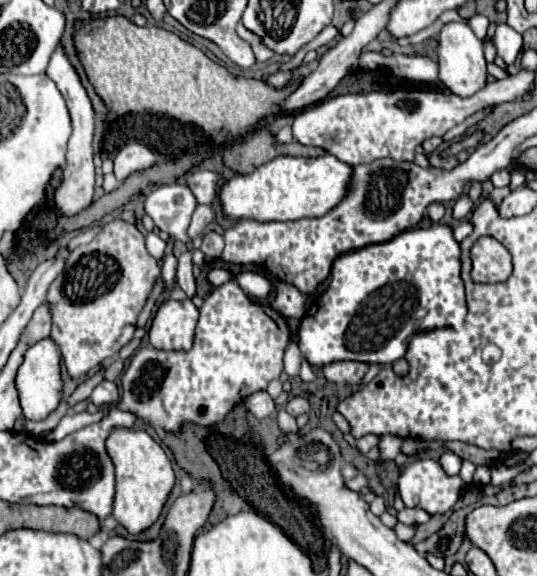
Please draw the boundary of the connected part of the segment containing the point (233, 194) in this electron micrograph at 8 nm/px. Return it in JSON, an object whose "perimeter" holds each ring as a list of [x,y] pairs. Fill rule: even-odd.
{"perimeter":[[[330,153],[308,159],[280,155],[256,167],[252,173],[236,173],[232,179],[226,179],[218,191],[218,199],[224,219],[254,219],[260,223],[268,223],[322,217],[344,199],[350,177],[352,165],[338,161]]]}

